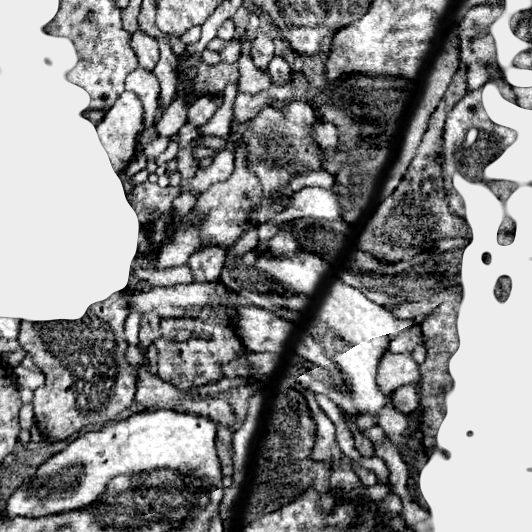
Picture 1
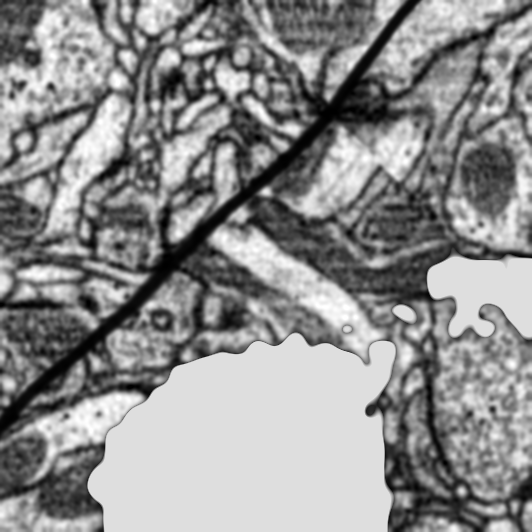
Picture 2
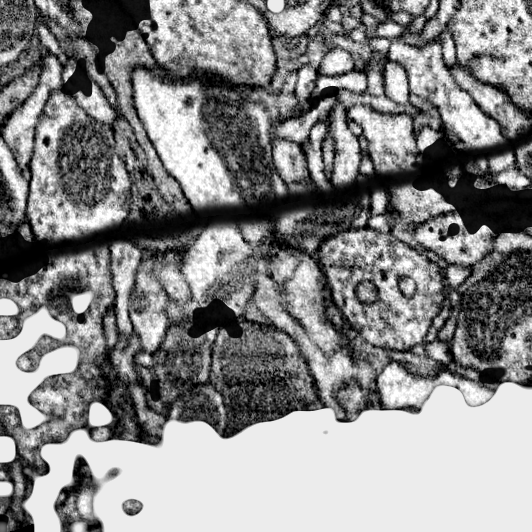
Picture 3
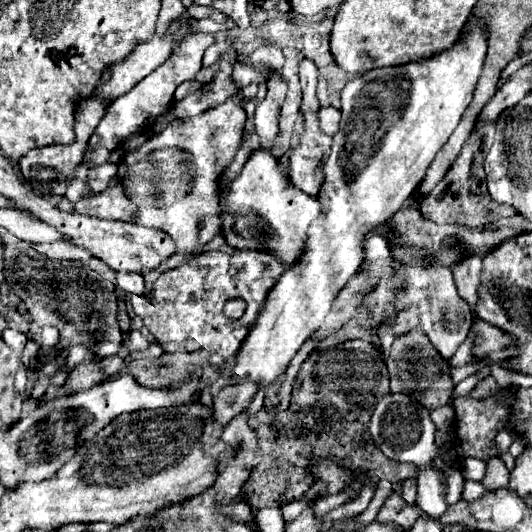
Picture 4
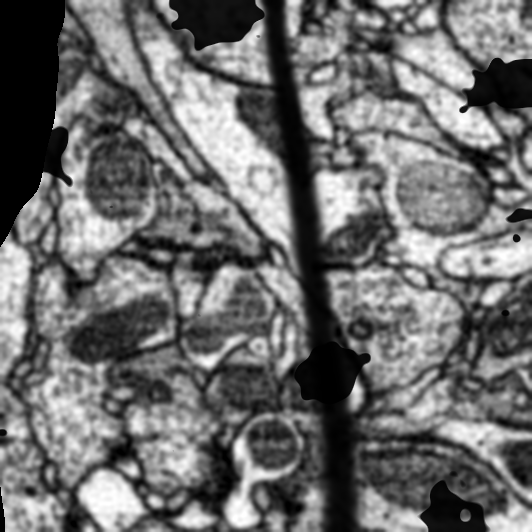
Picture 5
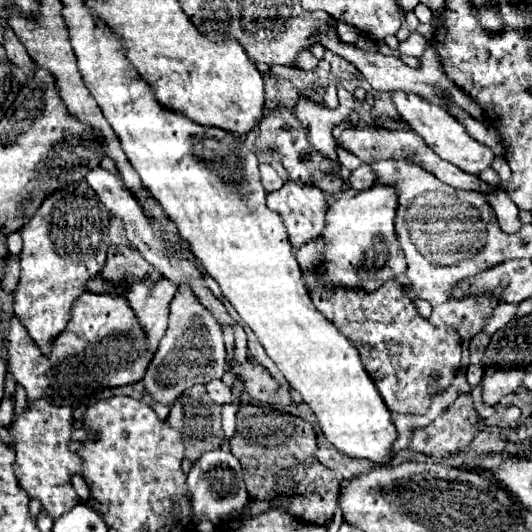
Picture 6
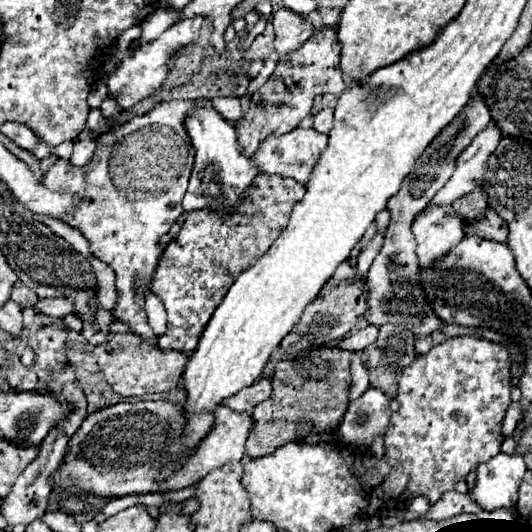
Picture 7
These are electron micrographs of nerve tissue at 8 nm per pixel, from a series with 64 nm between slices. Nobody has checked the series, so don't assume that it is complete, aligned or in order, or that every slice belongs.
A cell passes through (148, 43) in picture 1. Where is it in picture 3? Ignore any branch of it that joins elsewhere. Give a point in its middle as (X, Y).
(469, 129)

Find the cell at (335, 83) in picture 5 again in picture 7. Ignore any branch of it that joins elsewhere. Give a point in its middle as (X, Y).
(291, 30)

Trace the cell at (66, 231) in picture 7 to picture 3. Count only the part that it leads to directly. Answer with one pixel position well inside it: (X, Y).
(455, 275)

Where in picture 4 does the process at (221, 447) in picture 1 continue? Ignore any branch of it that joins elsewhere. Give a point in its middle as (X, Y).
(232, 398)

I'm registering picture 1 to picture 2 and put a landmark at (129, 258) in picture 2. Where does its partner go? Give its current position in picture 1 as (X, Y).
(143, 250)

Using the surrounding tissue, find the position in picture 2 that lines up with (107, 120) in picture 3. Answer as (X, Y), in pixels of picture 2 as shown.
(462, 142)

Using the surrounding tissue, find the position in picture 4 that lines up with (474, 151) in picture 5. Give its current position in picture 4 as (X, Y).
(128, 134)

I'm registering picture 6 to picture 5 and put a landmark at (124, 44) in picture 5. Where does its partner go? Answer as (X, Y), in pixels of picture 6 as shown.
(80, 87)

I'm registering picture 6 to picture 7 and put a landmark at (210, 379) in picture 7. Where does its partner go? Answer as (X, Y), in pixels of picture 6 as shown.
(375, 444)

